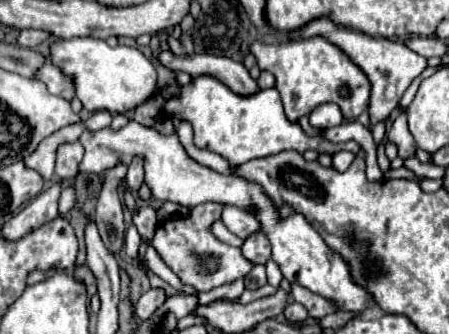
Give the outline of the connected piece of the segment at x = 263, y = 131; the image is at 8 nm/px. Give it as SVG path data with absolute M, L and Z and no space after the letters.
M199 76L199 78L193 78L191 86L183 86L181 98L167 100L163 108L165 112L185 118L193 124L197 148L207 148L223 156L225 160L229 160L233 166L249 162L253 158L271 156L283 150L297 150L297 152L317 150L325 154L335 154L341 150L359 152L359 144L353 140L335 144L335 142L329 142L325 136L307 136L301 130L299 122L287 120L283 112L281 96L275 88L259 90L257 94L251 94L251 96L239 96L219 80L211 76Z

